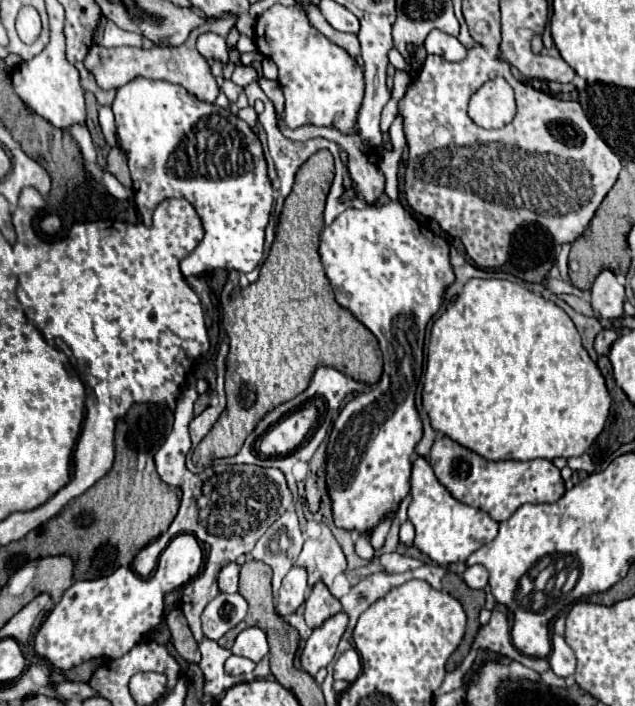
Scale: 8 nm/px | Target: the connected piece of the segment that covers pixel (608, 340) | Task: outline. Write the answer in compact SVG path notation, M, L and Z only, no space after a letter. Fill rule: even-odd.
M603 329L603 331L597 335L597 339L595 339L595 351L597 351L597 355L607 355L615 339L617 339L617 333L615 333L615 331Z

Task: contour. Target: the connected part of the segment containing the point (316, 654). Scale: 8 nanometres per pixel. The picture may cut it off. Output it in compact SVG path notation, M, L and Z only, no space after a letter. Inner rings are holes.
M337 613L331 619L327 619L321 627L313 629L313 635L307 639L303 649L303 663L309 675L315 677L315 673L321 667L327 667L333 661L337 643L345 633L345 629L347 629L345 613Z

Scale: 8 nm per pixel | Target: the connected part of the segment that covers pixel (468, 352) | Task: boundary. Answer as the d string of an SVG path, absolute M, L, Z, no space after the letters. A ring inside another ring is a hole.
M471 279L467 281L463 293L455 299L453 305L447 307L447 311L435 319L431 329L431 341L429 341L429 353L427 353L427 371L425 371L425 385L423 385L423 407L431 419L431 427L435 431L441 431L443 435L455 439L459 445L479 453L485 459L491 461L531 461L531 459L555 459L555 457L577 457L583 455L595 437L603 431L605 421L609 417L611 397L605 387L605 379L599 371L599 367L593 363L585 347L581 345L581 337L569 319L569 315L557 307L555 303L531 293L529 289L521 287L519 283L511 283L505 279Z

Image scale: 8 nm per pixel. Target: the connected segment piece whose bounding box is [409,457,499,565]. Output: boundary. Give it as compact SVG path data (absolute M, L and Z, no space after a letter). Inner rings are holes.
M415 457L411 471L411 505L409 521L415 527L415 547L427 555L437 565L449 565L467 561L485 543L497 537L497 521L493 521L485 511L459 503L449 495L449 491L437 481L431 465L425 457Z

